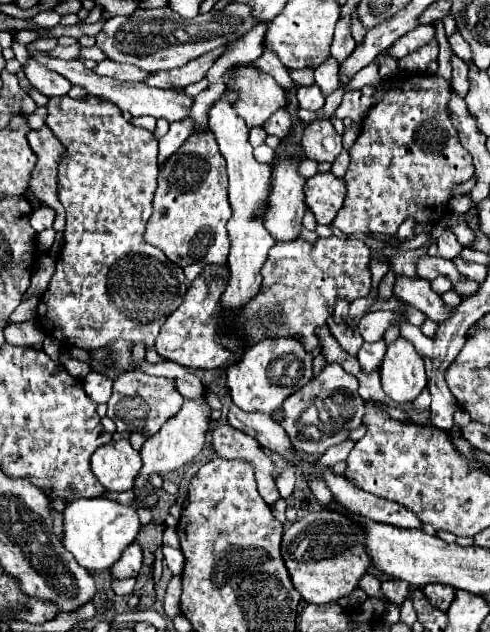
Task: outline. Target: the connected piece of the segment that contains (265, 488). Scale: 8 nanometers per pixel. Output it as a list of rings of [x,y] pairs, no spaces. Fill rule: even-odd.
[[[216,425],[216,431],[212,433],[212,445],[216,449],[218,457],[224,459],[246,459],[248,463],[254,465],[256,469],[256,481],[258,481],[258,493],[262,495],[262,499],[272,505],[280,499],[280,493],[276,489],[274,477],[272,477],[272,459],[268,457],[268,453],[260,447],[260,443],[230,427],[230,425]]]

